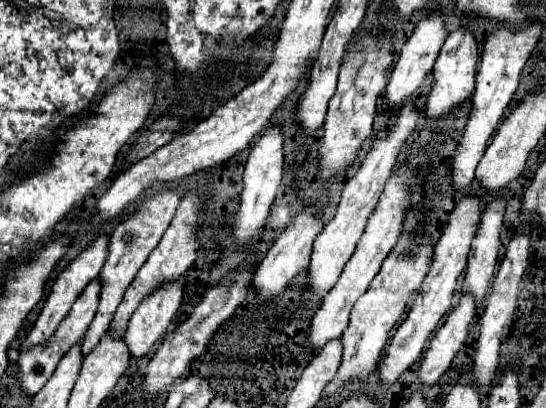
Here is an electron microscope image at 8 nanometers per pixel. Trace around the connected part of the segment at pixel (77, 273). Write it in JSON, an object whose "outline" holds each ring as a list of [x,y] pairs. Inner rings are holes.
{"outline":[[[99,235],[79,257],[75,257],[75,259],[71,261],[71,265],[57,277],[57,281],[53,283],[51,293],[49,293],[49,297],[47,297],[47,301],[45,301],[45,305],[43,305],[43,309],[41,309],[41,313],[39,313],[35,325],[33,325],[33,329],[29,331],[27,339],[21,343],[21,349],[19,349],[19,351],[27,351],[27,349],[31,349],[33,345],[41,345],[41,343],[45,343],[45,341],[51,339],[51,335],[53,335],[53,333],[57,331],[57,327],[59,327],[59,321],[69,313],[69,309],[71,309],[71,305],[75,303],[75,299],[79,297],[79,293],[85,289],[85,285],[87,285],[89,281],[93,281],[93,279],[99,275],[99,269],[101,269],[103,261],[105,261],[107,243],[109,243],[109,235]]]}

